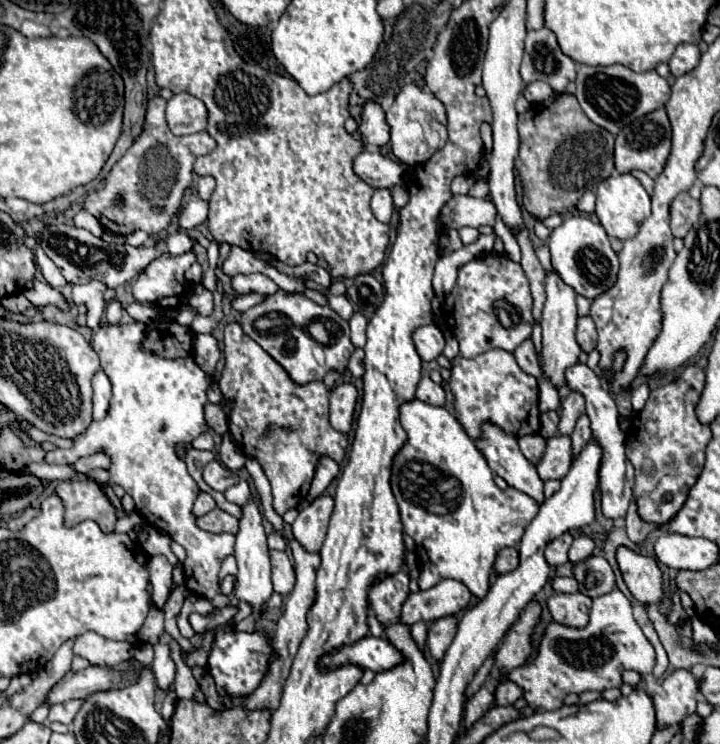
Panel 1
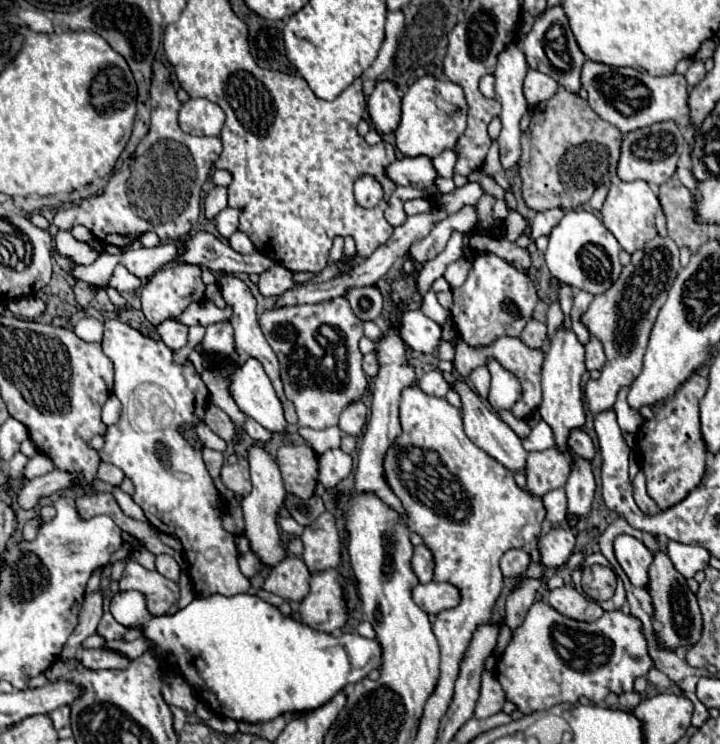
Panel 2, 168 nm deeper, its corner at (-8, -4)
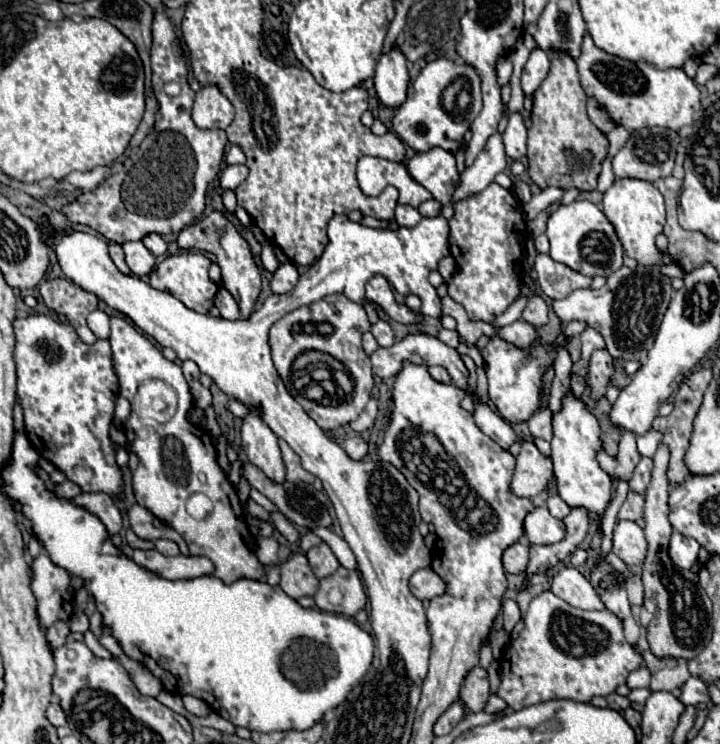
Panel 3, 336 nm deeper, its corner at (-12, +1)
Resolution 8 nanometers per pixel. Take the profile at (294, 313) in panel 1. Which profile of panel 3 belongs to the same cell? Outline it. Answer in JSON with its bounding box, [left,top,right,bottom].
[270,294,374,430]

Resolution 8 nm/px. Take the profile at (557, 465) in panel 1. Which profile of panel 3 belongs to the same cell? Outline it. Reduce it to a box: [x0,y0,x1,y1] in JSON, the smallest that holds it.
[510,442,552,498]

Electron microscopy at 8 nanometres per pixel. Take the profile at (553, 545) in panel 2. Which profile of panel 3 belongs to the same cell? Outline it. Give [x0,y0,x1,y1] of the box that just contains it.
[524,506,566,544]

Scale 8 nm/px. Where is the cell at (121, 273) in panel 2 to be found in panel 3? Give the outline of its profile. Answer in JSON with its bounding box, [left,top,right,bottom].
[122,242,156,278]

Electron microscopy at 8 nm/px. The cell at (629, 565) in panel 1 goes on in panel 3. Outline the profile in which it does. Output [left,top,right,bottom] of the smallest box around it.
[614,520,646,566]

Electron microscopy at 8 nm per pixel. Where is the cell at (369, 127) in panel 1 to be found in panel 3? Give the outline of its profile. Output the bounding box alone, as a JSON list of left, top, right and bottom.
[374,46,410,108]

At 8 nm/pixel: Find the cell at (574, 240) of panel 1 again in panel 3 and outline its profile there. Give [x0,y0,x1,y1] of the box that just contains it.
[546,200,622,278]

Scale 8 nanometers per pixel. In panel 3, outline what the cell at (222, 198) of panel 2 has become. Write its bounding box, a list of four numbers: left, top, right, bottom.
[220,164,248,190]

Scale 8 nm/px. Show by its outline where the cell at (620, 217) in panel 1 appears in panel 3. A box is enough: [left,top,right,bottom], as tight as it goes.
[602,178,684,278]

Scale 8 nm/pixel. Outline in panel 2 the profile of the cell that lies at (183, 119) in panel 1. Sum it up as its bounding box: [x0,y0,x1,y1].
[178,99,224,135]

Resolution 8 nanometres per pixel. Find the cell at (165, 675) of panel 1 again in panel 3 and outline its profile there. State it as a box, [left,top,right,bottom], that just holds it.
[182,696,212,716]

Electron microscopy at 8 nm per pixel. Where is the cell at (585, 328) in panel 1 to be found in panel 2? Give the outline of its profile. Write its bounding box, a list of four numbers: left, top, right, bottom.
[586,337,606,371]

